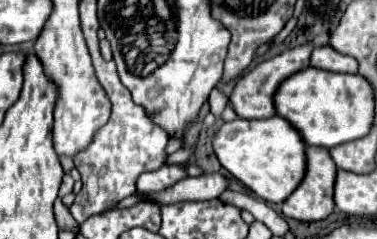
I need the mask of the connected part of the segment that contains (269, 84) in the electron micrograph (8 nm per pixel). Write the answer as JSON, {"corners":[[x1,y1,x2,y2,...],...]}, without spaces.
{"corners":[[304,43,304,45,298,45,294,49,286,49,266,61,262,61,260,65,256,65,254,69,250,69,244,77,240,77,230,93,230,105,234,107,236,115,240,119,266,119,266,117,272,117,276,111,274,111,274,93,278,89,278,85,290,77,292,73,296,71,302,71,310,65,310,53,312,53,314,45,312,43]]}

